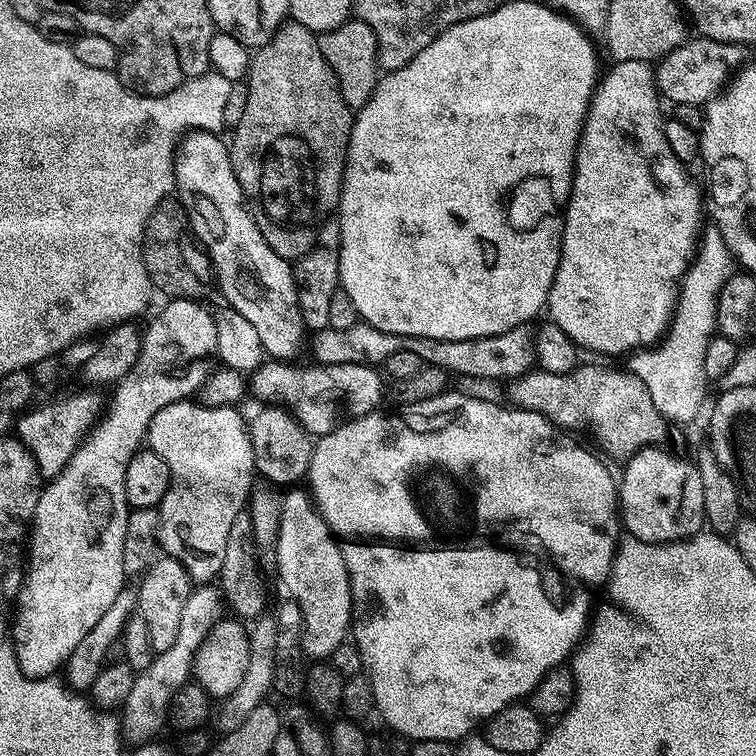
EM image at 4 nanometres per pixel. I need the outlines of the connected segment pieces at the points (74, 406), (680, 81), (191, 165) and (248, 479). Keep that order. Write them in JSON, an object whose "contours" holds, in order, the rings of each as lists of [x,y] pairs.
{"contours":[[[[85,387],[78,389],[77,392],[68,392],[65,396],[56,396],[45,404],[37,403],[17,419],[21,420],[16,424],[15,435],[32,453],[33,459],[36,460],[36,470],[41,477],[53,478],[59,475],[101,419],[106,400],[95,392],[95,387]]],[[[688,38],[684,44],[666,54],[655,65],[656,87],[667,103],[669,100],[669,105],[707,105],[708,101],[723,93],[734,73],[745,63],[745,49],[741,45],[707,38],[695,39]]],[[[193,132],[180,141],[176,154],[175,195],[184,205],[188,215],[188,226],[193,236],[202,245],[212,262],[215,283],[218,292],[228,299],[227,307],[242,314],[250,326],[258,333],[258,342],[262,342],[265,353],[271,359],[281,362],[292,362],[300,351],[306,348],[306,329],[302,322],[302,310],[298,310],[298,290],[294,268],[283,260],[266,242],[266,238],[256,225],[256,218],[248,210],[247,203],[238,186],[238,178],[232,169],[228,157],[228,144],[220,141],[221,137],[214,132]]],[[[191,399],[179,400],[158,410],[148,427],[147,447],[164,459],[172,475],[172,485],[158,509],[160,548],[182,562],[196,582],[219,577],[234,516],[245,511],[254,491],[254,450],[245,417],[238,413],[236,408],[211,408]]]]}

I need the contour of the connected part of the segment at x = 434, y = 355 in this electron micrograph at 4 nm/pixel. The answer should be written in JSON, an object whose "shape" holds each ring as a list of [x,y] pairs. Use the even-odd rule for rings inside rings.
{"shape":[[[358,322],[350,326],[350,330],[324,328],[311,337],[310,352],[311,348],[313,354],[316,355],[315,363],[320,366],[332,364],[335,360],[341,360],[343,364],[380,366],[386,358],[390,358],[390,354],[394,354],[394,350],[414,350],[414,354],[418,354],[418,358],[427,367],[443,368],[453,377],[469,376],[472,380],[511,382],[533,371],[536,364],[536,338],[533,329],[528,324],[486,338],[439,340],[438,338],[413,338],[413,336],[386,334],[374,326]]]}

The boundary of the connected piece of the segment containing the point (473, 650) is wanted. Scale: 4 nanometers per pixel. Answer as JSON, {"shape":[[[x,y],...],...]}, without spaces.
{"shape":[[[449,390],[443,392],[441,396],[436,396],[432,400],[423,400],[417,404],[407,405],[412,412],[412,444],[408,444],[408,424],[400,424],[400,428],[376,428],[376,436],[392,436],[392,444],[352,444],[352,432],[356,428],[348,428],[343,424],[335,428],[333,432],[319,437],[315,441],[312,449],[312,461],[308,467],[306,477],[307,487],[314,499],[316,509],[322,514],[324,521],[328,523],[328,528],[333,536],[343,541],[344,557],[346,566],[350,574],[352,583],[352,622],[350,625],[350,636],[354,641],[357,650],[361,654],[363,671],[369,680],[372,681],[374,690],[375,711],[380,712],[380,716],[393,729],[391,730],[397,736],[406,736],[412,742],[418,740],[451,740],[453,742],[463,741],[471,737],[476,727],[483,725],[492,719],[493,716],[509,708],[511,704],[523,701],[532,695],[533,690],[542,682],[548,672],[561,667],[580,647],[585,639],[586,633],[590,628],[590,617],[594,612],[594,603],[592,604],[592,591],[595,588],[603,589],[608,583],[608,576],[612,572],[612,564],[616,561],[616,549],[622,539],[622,521],[618,515],[618,480],[612,472],[595,456],[592,452],[587,452],[578,441],[575,435],[569,434],[565,429],[555,425],[547,416],[537,412],[527,412],[524,408],[507,406],[503,408],[500,404],[495,404],[492,400],[479,400],[476,396],[463,396],[460,392]]]}

